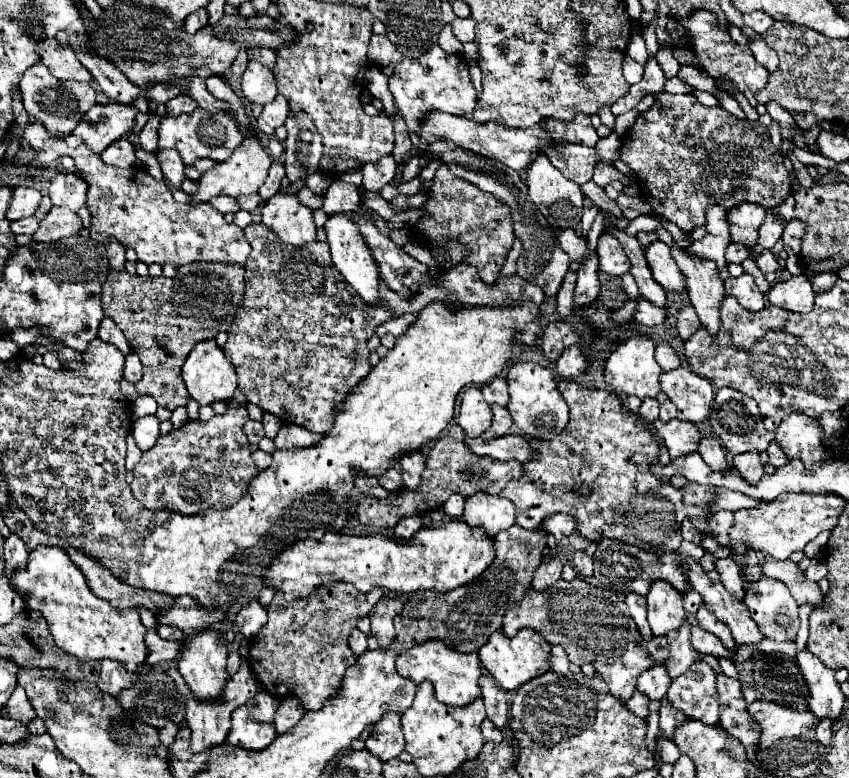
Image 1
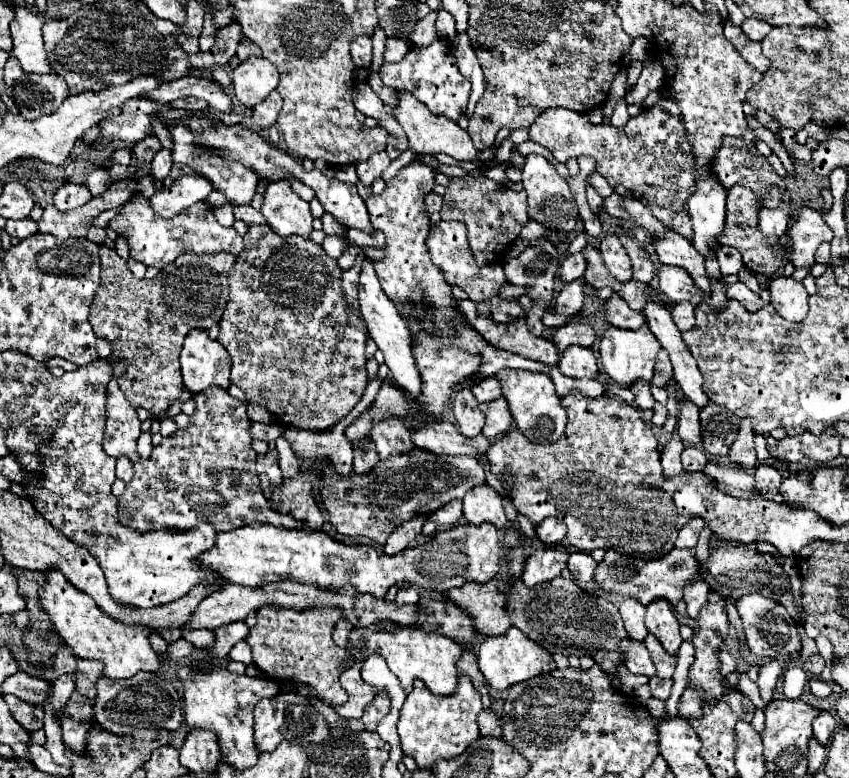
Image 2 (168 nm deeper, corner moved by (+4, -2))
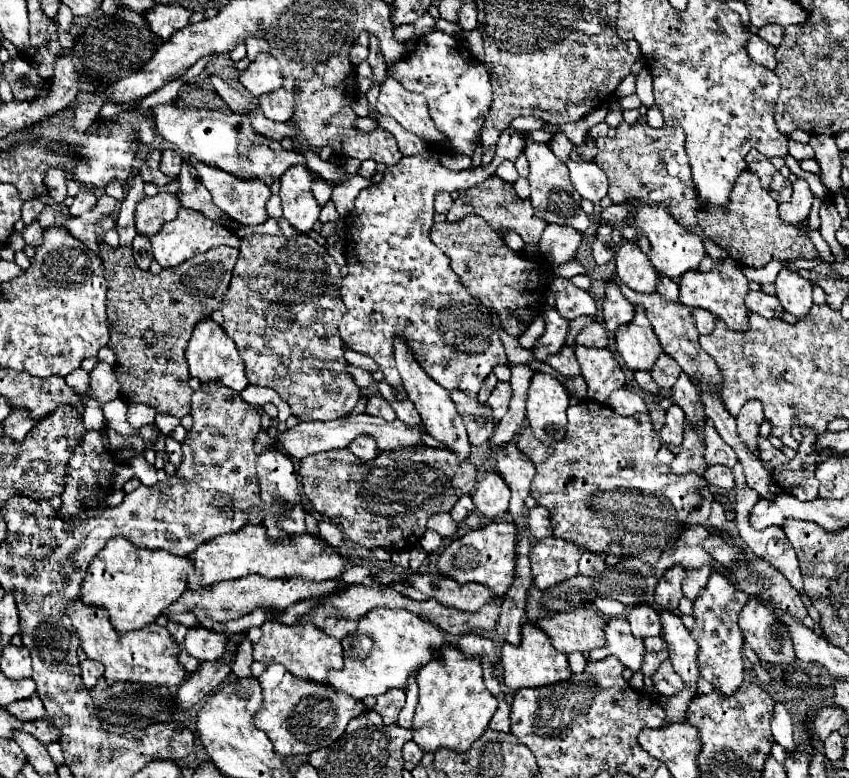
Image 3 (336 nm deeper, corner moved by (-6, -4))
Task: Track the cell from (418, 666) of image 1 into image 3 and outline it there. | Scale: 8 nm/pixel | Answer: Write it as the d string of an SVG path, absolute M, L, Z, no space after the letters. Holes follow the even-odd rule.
M373 609L359 621L353 635L341 641L345 667L329 673L329 685L355 699L365 699L369 695L377 697L393 687L407 689L411 675L425 663L441 659L441 647L445 643L445 637L435 625L405 609Z

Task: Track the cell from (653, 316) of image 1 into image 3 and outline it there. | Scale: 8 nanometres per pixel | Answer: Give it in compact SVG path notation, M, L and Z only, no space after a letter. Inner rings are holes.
M609 287L605 291L605 301L603 301L603 319L609 331L615 331L619 325L631 323L635 317L635 307L617 291L617 287Z

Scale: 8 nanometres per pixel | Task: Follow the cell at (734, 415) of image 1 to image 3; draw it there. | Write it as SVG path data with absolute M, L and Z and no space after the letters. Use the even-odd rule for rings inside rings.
M705 421L703 427L705 433L705 459L707 463L721 463L725 467L733 467L737 463L737 455L733 447L729 447L721 435L717 435L717 429L713 427L711 421Z

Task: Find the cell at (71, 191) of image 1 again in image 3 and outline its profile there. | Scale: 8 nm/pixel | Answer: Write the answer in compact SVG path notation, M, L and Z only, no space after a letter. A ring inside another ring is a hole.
M81 189L73 197L73 203L69 207L69 215L83 215L87 209L93 207L93 203L97 203L97 197L89 189Z

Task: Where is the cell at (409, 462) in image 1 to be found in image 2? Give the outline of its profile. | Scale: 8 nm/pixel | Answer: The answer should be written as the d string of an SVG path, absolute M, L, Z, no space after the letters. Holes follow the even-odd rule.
M389 417L389 421L375 423L371 431L371 441L375 443L381 459L389 457L391 453L409 453L413 449L411 433L397 417Z

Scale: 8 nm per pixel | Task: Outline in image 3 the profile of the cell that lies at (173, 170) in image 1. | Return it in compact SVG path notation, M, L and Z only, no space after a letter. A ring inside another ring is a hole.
M165 149L163 151L163 157L161 157L161 173L165 173L167 177L177 177L179 175L179 169L181 169L181 155L173 149Z

